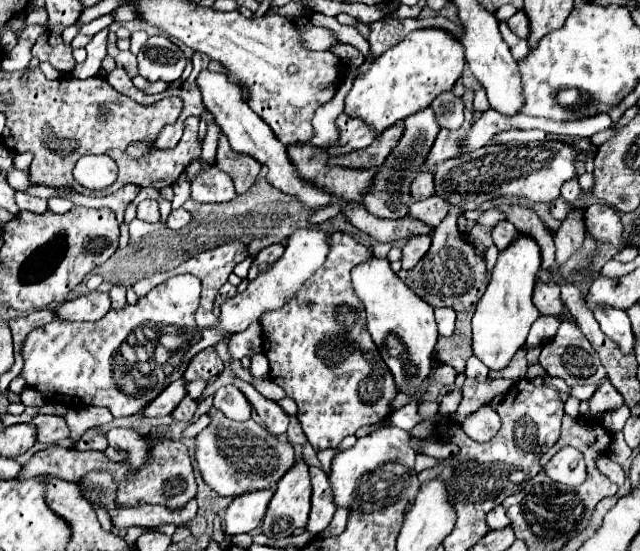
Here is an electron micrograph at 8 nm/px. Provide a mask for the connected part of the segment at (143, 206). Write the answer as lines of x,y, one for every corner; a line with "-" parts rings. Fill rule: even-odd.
141,201
137,205
137,217
143,219
143,221
149,221
149,223
157,223
159,221
159,207
157,207
157,201

